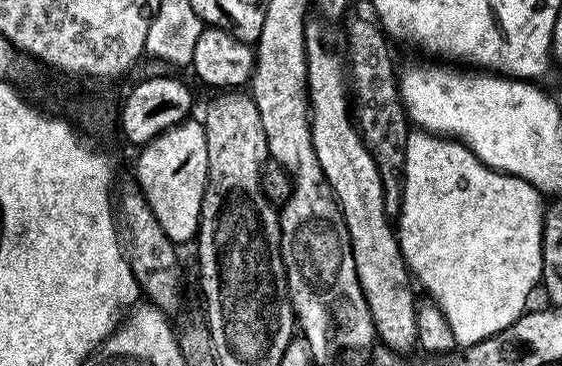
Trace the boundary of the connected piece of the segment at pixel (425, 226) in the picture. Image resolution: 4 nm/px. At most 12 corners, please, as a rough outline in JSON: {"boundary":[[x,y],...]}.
{"boundary":[[406,141],[406,265],[460,344],[542,281],[544,202],[463,142]]}

